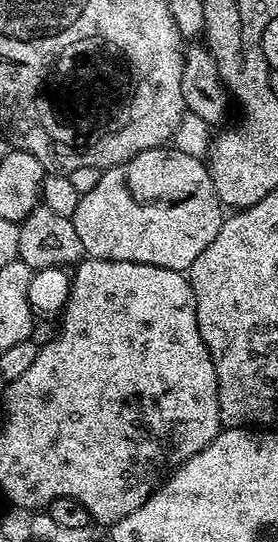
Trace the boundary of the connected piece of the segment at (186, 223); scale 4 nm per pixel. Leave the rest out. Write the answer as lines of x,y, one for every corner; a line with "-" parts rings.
157,146
132,156
132,160
118,166
103,169
101,174
102,179
81,195
72,217
76,233
89,257
186,272
196,256
216,240
216,232
220,232
222,227
224,207
218,201
214,181
203,159
185,155
175,148

